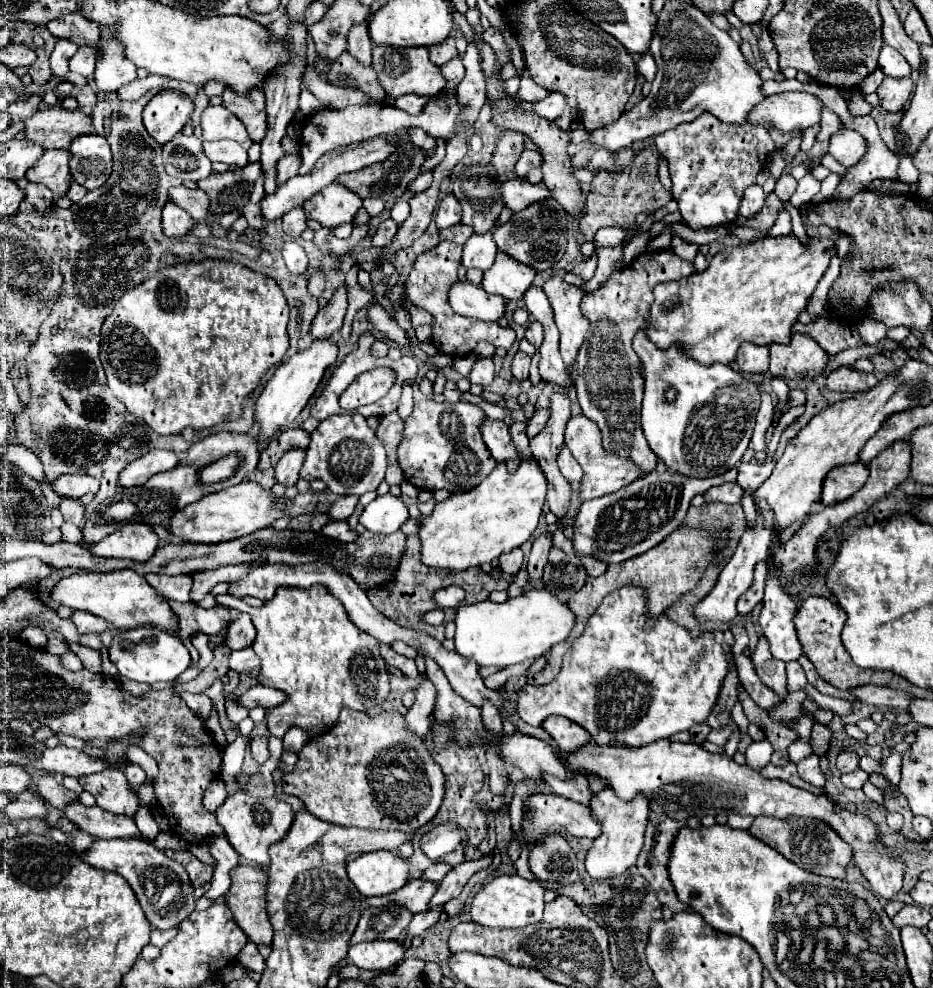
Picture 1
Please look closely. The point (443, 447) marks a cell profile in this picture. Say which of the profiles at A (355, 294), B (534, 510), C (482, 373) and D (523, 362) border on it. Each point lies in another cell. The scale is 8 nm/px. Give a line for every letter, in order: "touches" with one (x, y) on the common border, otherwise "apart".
A: apart
B: touches (478, 484)
C: apart
D: apart

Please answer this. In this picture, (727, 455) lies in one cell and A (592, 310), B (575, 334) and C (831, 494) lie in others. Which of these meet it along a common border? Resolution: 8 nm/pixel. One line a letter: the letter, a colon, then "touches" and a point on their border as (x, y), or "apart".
A: touches (643, 394)
B: apart
C: apart

